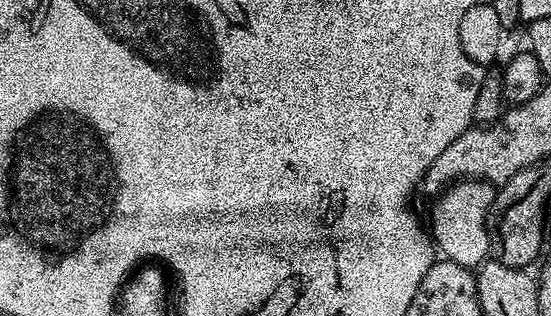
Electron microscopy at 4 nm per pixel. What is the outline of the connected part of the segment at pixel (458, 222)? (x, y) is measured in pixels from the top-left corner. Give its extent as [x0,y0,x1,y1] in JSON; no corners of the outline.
[430,181,497,269]

